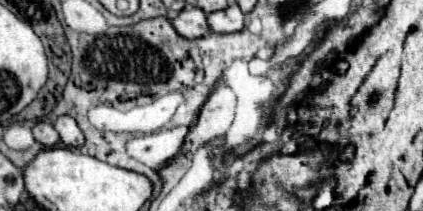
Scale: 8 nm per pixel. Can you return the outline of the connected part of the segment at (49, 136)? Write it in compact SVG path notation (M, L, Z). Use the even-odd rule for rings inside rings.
M38 121L38 123L32 127L32 133L34 133L34 139L36 139L40 145L48 147L48 149L50 149L50 147L56 147L56 145L60 143L60 137L58 137L54 125L50 125L50 123L46 123L46 121Z

